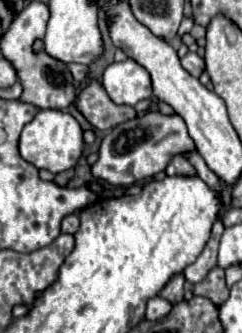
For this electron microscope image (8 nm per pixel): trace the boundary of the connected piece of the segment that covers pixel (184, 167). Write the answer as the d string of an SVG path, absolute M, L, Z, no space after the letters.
M175 154L169 162L169 166L165 168L165 174L173 176L173 174L195 174L195 168L189 164L189 160L185 160L185 156L181 154Z

